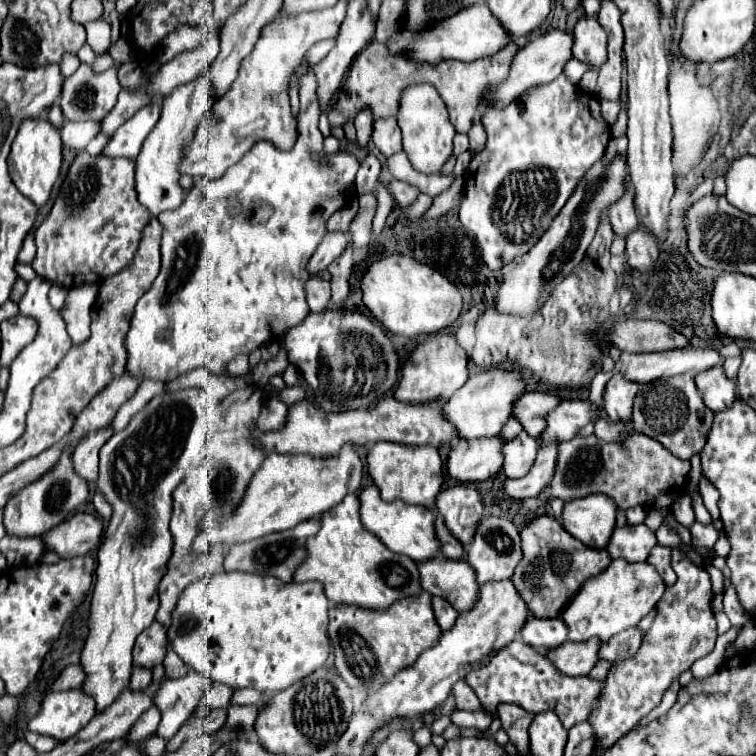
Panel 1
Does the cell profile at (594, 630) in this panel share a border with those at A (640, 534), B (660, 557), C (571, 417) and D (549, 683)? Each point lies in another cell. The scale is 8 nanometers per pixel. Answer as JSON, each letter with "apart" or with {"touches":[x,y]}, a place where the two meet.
{"A":{"touches":[628,560]},"B":{"touches":[657,572]},"C":"apart","D":"apart"}

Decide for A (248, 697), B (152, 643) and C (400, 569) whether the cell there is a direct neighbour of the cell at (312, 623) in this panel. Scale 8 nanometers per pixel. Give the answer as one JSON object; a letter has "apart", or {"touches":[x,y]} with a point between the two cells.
{"A":{"touches":[251,688]},"B":{"touches":[167,637]},"C":{"touches":[322,588]}}

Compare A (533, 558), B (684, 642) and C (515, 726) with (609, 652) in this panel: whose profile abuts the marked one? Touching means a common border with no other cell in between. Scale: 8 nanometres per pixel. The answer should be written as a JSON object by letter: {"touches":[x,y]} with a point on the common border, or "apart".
{"A":"apart","B":{"touches":[634,654]},"C":"apart"}

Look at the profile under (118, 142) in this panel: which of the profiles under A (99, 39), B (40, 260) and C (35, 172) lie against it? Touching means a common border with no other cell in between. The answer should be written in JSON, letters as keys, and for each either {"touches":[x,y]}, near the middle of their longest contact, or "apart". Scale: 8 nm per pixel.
{"A":"apart","B":{"touches":[117,157]},"C":"apart"}

